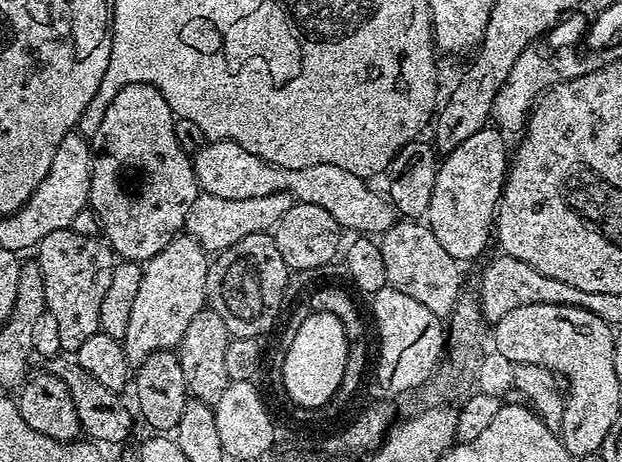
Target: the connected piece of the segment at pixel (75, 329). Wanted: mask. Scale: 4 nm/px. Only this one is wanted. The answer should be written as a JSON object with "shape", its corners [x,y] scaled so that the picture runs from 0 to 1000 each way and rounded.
{"shape":[[[111,494],[72,509],[59,532],[59,563],[66,604],[72,604],[76,675],[92,690],[98,758],[124,758],[137,734],[143,734],[143,725],[159,719],[162,647],[175,623],[175,604],[182,604],[188,550],[170,519],[124,509],[124,500]]]}

